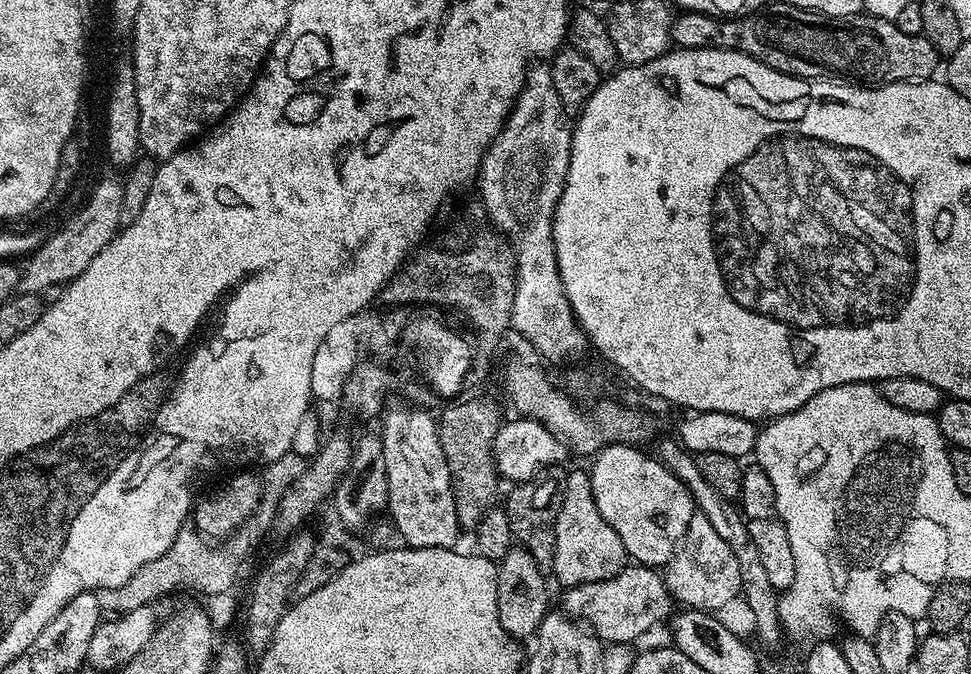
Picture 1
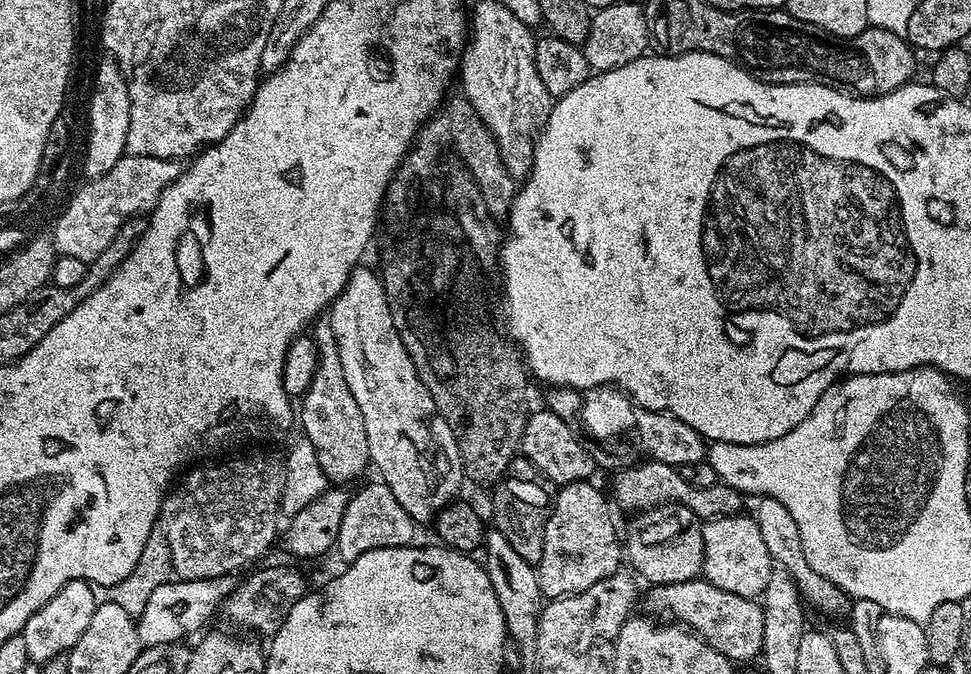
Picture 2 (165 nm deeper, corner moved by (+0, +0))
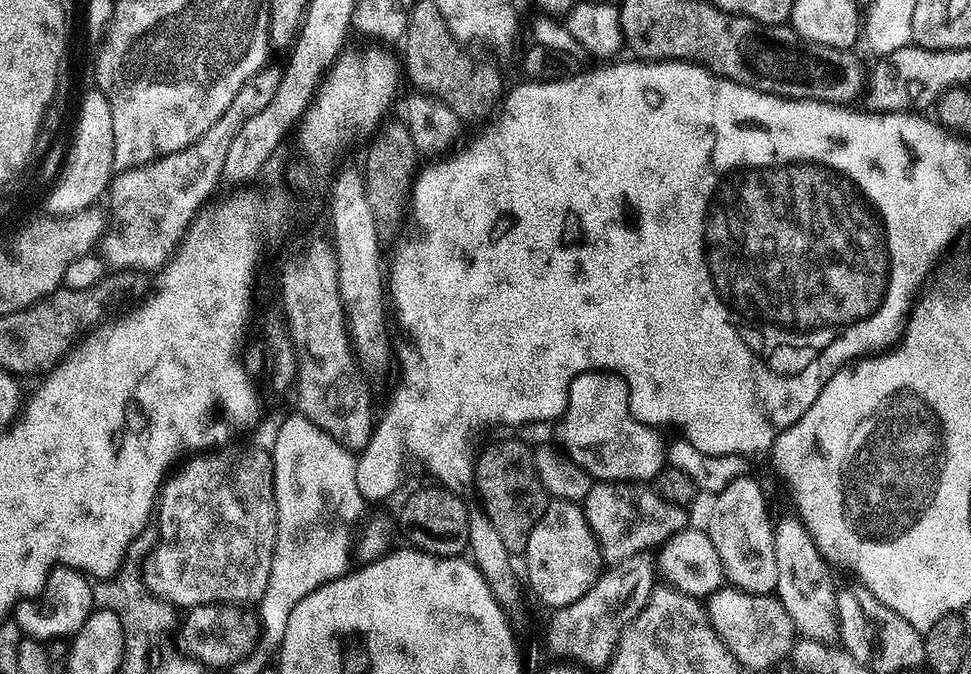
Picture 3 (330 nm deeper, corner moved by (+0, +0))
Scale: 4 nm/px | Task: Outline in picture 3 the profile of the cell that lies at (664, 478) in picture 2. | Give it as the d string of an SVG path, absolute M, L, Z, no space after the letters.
M642 482L593 483L582 507L599 543L601 559L610 566L617 566L640 553L657 549L674 533L681 532L690 524L683 505L666 502L653 487Z

